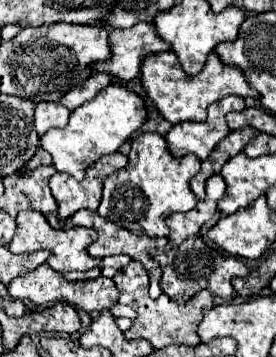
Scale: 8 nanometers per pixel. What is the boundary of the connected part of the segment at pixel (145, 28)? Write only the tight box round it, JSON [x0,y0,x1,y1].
[95,22,171,82]

